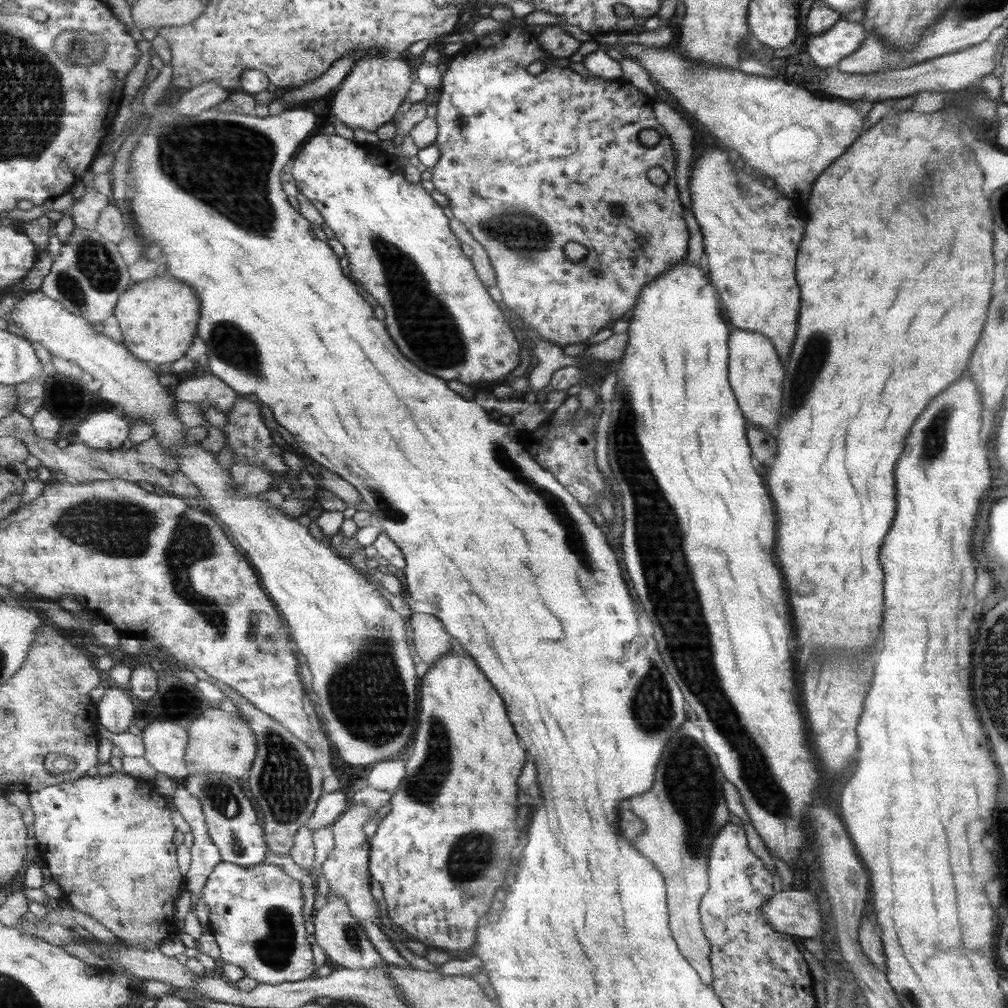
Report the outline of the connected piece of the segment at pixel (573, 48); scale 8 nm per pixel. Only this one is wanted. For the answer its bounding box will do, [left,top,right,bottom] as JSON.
[537,26,582,59]

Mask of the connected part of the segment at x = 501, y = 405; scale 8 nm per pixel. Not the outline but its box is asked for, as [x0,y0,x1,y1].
[474,390,569,435]

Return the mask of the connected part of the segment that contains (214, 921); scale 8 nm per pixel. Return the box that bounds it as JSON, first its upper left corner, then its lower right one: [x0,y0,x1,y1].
[204,862,315,984]

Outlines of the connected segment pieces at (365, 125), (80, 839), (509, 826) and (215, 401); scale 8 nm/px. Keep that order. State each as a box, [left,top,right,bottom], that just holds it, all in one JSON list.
[[331,55,415,132],[30,772,185,951],[370,647,527,955],[173,373,243,414]]

